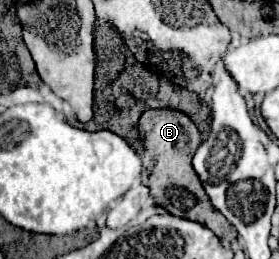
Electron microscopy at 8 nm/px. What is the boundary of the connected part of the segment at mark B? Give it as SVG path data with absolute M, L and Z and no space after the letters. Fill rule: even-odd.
M149 109L141 115L137 127L139 127L139 137L143 141L143 147L147 149L149 157L153 159L151 167L143 171L143 183L149 187L155 205L161 205L171 215L203 223L219 239L229 237L231 225L217 209L213 209L213 205L209 203L209 197L203 191L203 185L201 185L197 173L191 167L195 149L201 143L201 135L195 127L195 123L181 111Z

